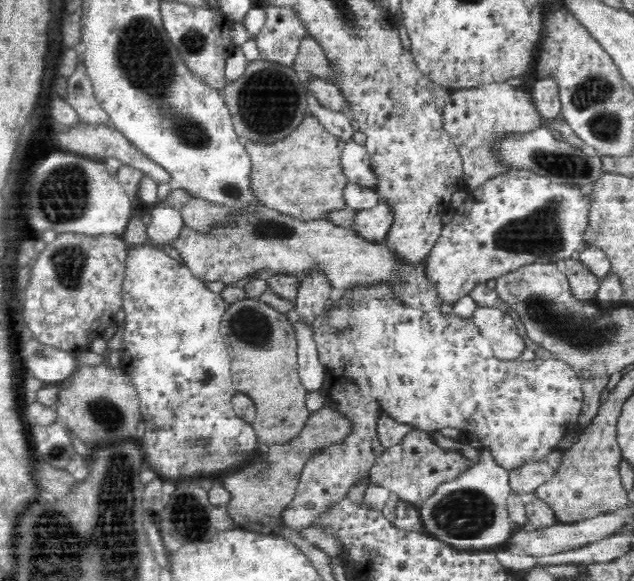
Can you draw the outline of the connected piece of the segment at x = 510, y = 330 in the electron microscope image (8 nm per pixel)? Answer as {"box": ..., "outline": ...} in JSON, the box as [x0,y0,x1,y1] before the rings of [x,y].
{"box":[471,307,526,360],"outline":[[[477,307],[471,317],[483,337],[491,342],[497,360],[516,360],[526,348],[509,314],[497,307]]]}

